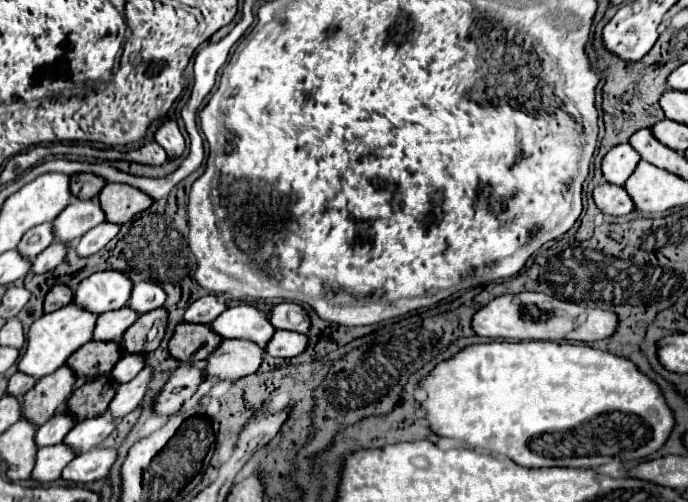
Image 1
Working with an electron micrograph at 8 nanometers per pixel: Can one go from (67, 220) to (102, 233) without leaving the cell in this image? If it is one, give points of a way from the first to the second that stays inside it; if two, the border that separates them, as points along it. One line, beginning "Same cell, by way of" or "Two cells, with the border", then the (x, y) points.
Two cells, with the border (76, 242), (78, 242), (84, 235), (86, 235), (87, 232), (90, 232), (93, 228), (95, 228), (97, 224), (102, 224), (106, 221)

